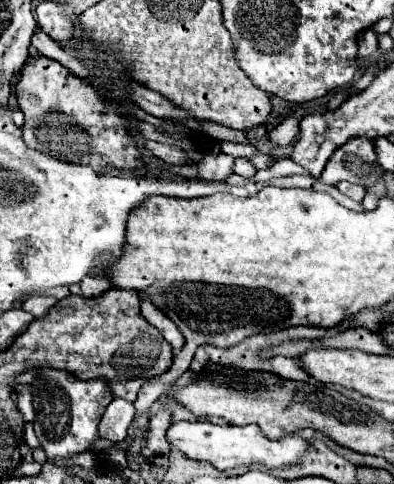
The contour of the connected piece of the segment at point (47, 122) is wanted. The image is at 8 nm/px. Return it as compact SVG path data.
M38 57L34 61L26 61L26 65L20 71L20 79L16 83L16 97L20 111L24 113L24 141L28 147L42 151L46 155L54 155L62 161L92 165L98 173L102 173L108 167L114 169L136 169L140 167L140 153L136 145L132 143L126 125L122 121L122 111L116 105L104 105L104 101L96 95L94 87L86 81L74 77L66 67L62 67L58 61L52 61L48 57Z

